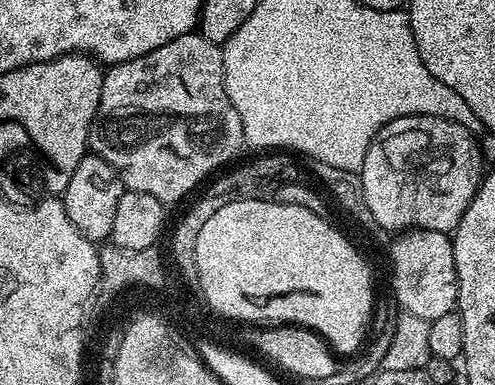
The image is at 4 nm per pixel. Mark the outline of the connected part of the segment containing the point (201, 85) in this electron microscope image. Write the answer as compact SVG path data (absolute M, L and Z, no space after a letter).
M192 31L167 42L167 46L159 46L159 50L151 50L139 58L131 58L122 64L114 64L105 72L103 94L89 131L89 148L92 155L103 158L116 170L128 191L151 194L151 198L159 198L162 204L172 206L176 200L183 199L204 176L210 175L209 177L212 177L218 171L216 168L220 164L227 163L240 148L243 148L245 144L243 122L225 89L225 71L223 70L221 53L222 49L218 45L207 42L207 38L203 38L196 31Z

